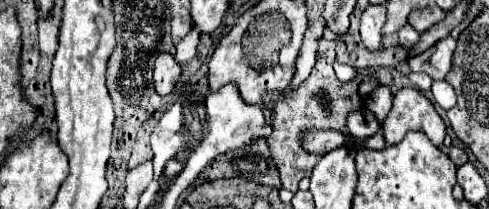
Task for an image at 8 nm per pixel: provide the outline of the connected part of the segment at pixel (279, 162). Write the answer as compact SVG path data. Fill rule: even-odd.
M362 77L360 83L350 81L346 83L346 93L342 93L340 87L334 87L332 91L314 91L314 97L310 97L310 89L304 87L296 93L296 89L292 91L274 91L274 93L266 93L264 99L264 107L274 109L274 117L272 117L272 133L266 137L270 155L274 165L280 171L280 179L282 185L286 189L290 189L292 193L298 191L298 181L302 177L310 177L312 167L320 161L320 153L306 153L306 149L302 149L302 145L298 145L298 137L302 129L338 129L340 133L346 133L346 137L350 137L348 127L346 127L346 119L352 111L358 111L364 107L366 95L370 95L376 87L380 87L378 79L374 77ZM324 101L328 101L328 109L324 109Z

